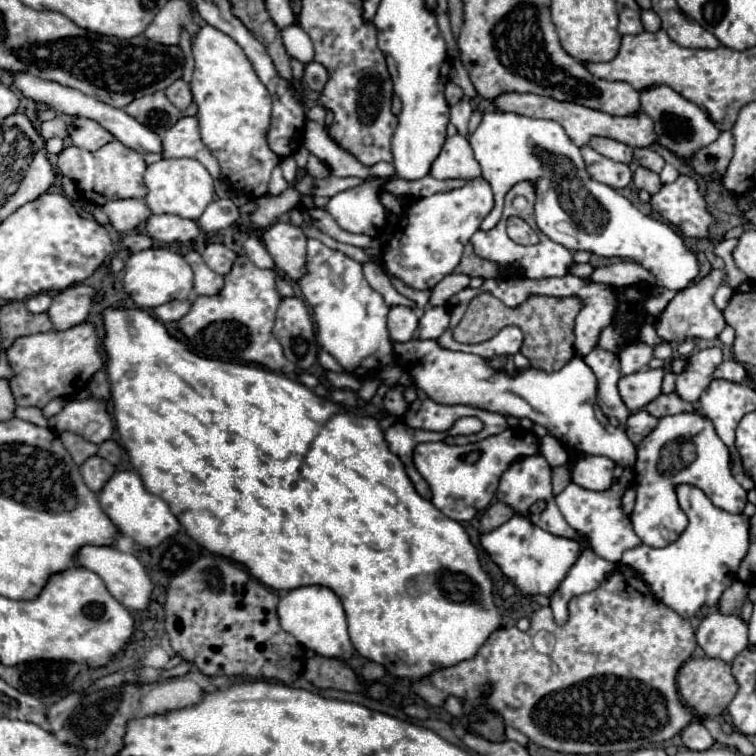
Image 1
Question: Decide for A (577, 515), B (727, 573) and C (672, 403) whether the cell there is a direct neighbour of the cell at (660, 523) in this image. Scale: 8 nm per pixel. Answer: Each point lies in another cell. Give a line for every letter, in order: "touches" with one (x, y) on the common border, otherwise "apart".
A: touches (634, 531)
B: touches (685, 512)
C: touches (680, 412)

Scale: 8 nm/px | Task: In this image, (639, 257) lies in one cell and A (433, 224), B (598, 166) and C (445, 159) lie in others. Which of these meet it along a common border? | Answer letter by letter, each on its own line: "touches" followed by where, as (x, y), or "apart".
A: touches (493, 200)
B: touches (592, 177)
C: touches (474, 156)

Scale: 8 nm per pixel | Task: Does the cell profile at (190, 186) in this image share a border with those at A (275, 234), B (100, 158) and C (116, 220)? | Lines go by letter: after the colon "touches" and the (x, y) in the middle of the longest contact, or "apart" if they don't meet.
A: apart
B: touches (144, 181)
C: touches (147, 206)

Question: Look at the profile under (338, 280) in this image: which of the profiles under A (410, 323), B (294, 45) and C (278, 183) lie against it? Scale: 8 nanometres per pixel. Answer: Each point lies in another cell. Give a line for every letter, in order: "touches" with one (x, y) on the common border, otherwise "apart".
A: touches (386, 326)
B: apart
C: apart

